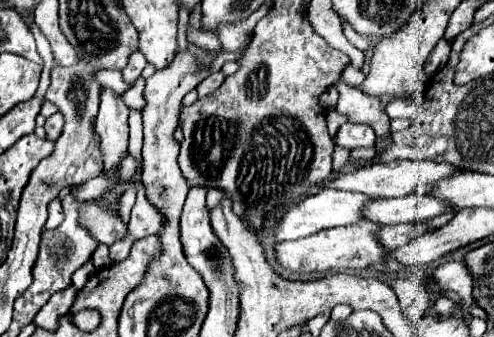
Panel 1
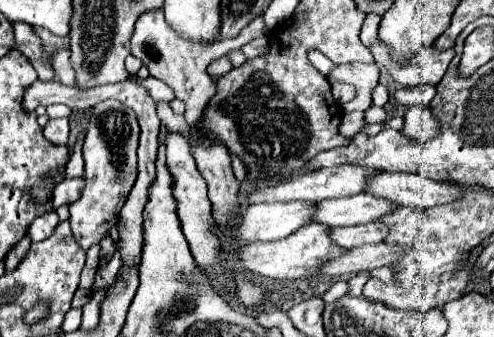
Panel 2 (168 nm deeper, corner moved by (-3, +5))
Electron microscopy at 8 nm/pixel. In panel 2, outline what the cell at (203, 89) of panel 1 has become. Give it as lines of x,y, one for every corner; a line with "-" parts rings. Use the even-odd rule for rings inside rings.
225,55
225,57
221,57
221,59
215,59
215,61
207,67
207,73
209,73
209,75
225,75
225,73
229,73
231,69
233,69
233,65
231,65
229,57

